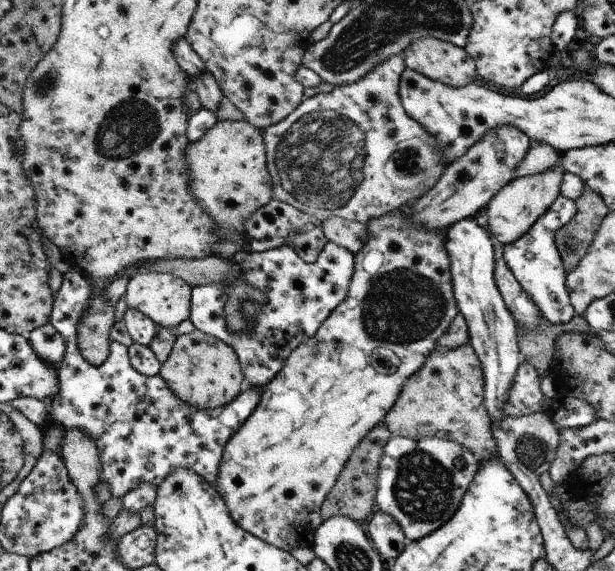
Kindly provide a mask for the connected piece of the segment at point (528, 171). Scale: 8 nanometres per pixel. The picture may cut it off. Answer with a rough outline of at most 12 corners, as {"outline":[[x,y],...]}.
{"outline":[[534,142],[514,177],[544,173],[558,165],[561,154]]}

